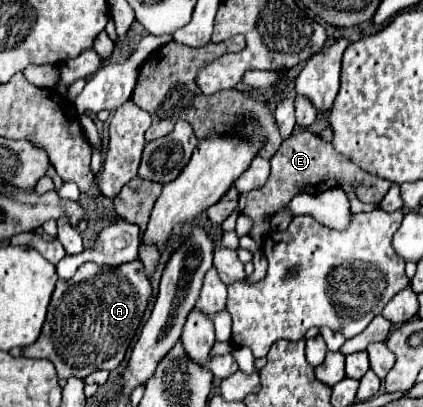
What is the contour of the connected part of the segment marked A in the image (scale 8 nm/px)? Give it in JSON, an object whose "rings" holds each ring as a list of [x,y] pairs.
{"rings":[[[140,259],[112,269],[84,263],[72,279],[56,283],[42,333],[32,345],[22,347],[22,355],[52,361],[62,381],[68,377],[86,379],[98,369],[114,371],[136,335],[150,295],[152,289]]]}

